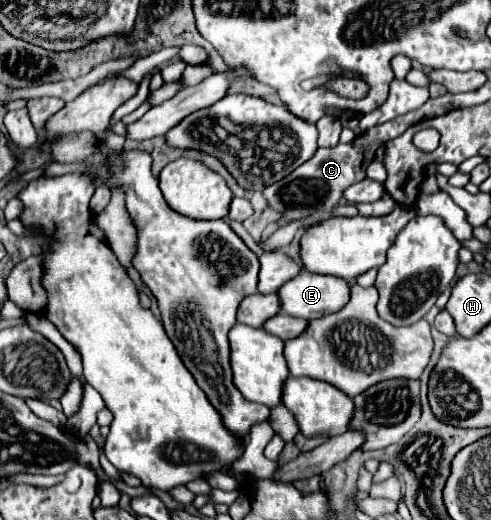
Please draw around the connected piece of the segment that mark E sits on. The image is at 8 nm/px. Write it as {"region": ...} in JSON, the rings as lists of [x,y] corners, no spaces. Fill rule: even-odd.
{"region":[[[305,271],[285,283],[277,295],[285,315],[309,321],[339,311],[349,301],[349,283],[341,277]]]}

